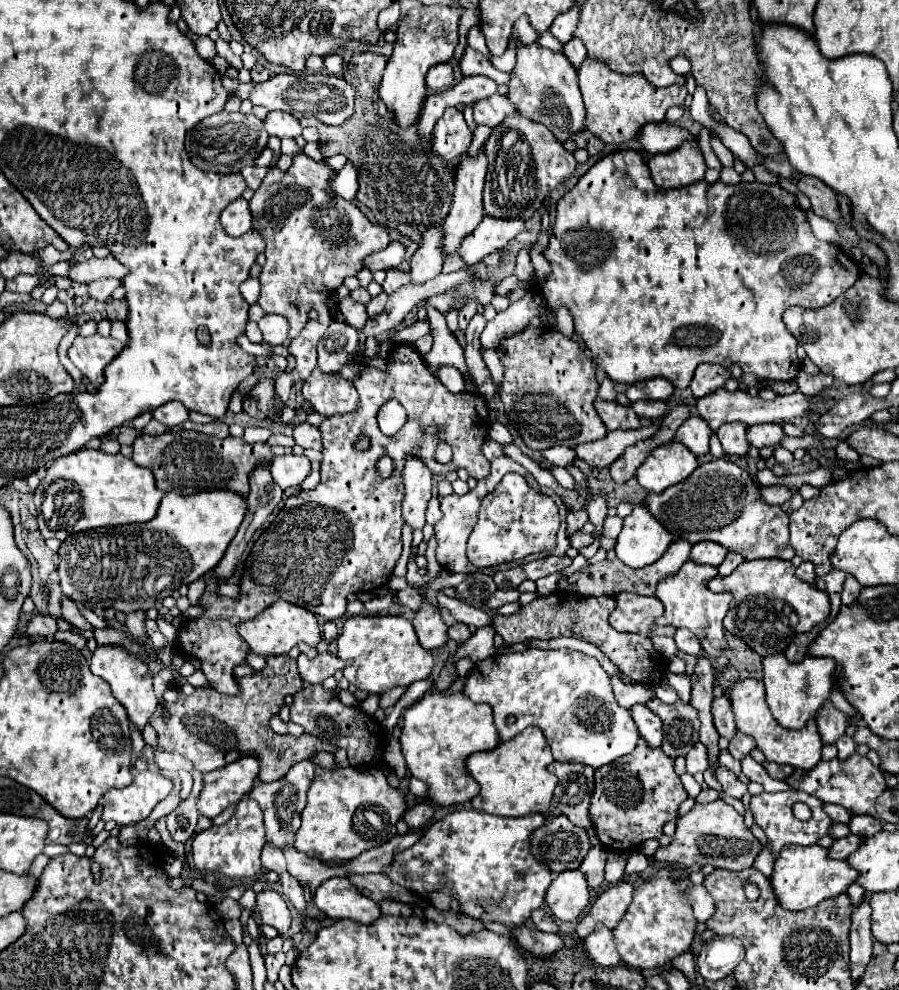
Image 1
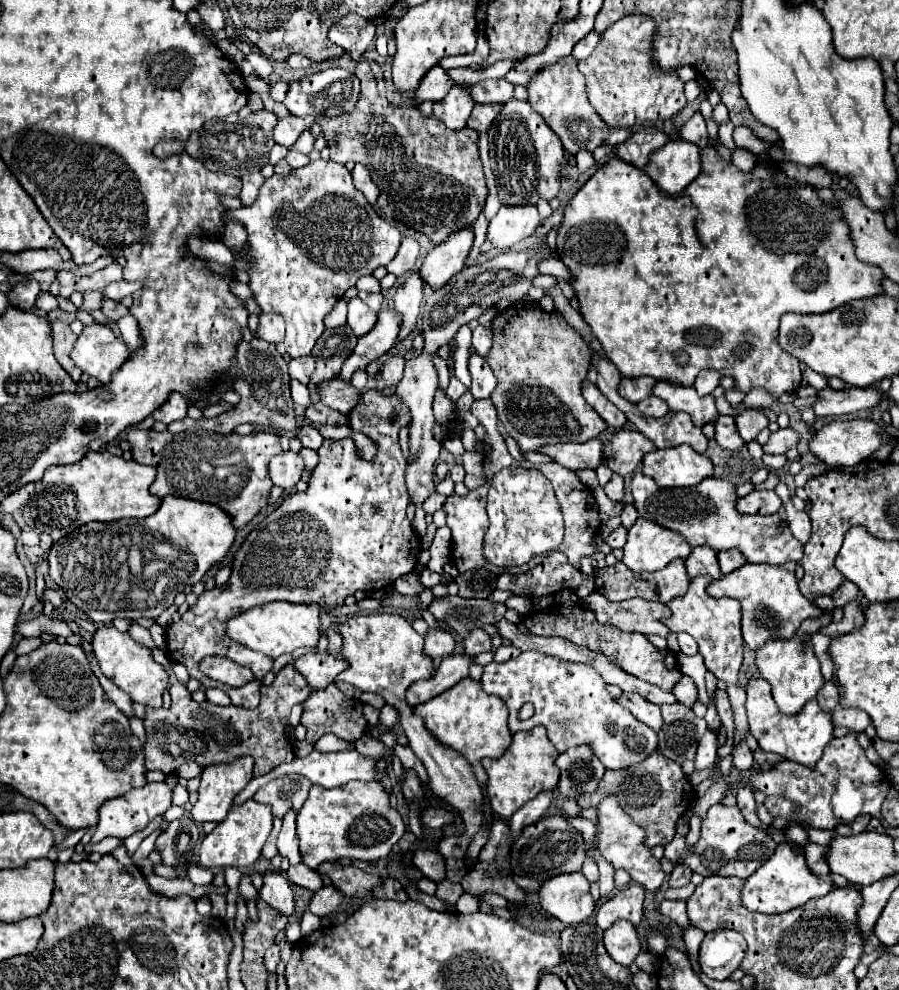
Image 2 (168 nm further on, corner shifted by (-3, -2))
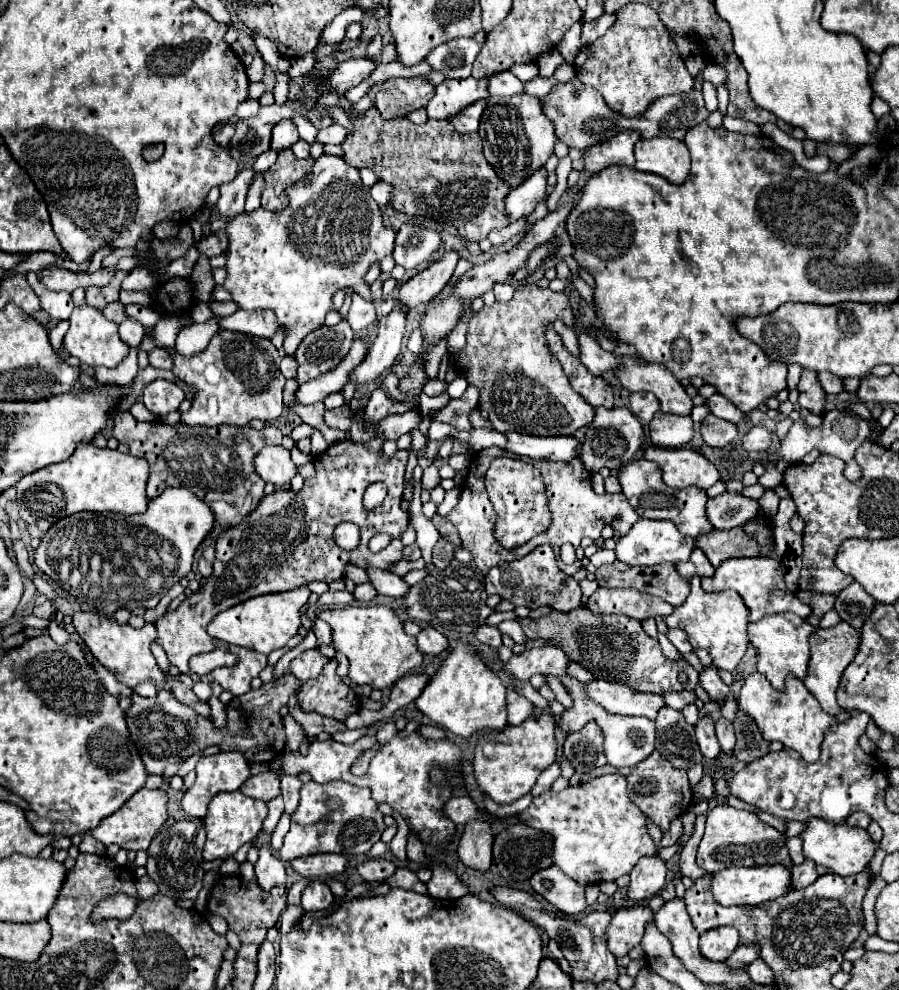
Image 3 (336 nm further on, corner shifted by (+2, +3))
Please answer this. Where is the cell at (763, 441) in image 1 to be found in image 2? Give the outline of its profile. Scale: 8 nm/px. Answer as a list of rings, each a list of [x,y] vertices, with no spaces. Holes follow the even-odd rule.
[[[745,409],[743,413],[735,415],[735,425],[737,425],[743,441],[749,443],[749,441],[753,441],[757,437],[757,433],[761,429],[765,429],[769,425],[769,419],[757,409]]]

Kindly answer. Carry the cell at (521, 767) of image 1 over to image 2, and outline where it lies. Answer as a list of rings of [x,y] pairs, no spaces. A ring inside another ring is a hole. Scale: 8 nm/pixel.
[[[533,727],[531,731],[515,733],[511,747],[499,759],[483,759],[483,767],[487,771],[487,795],[493,811],[499,817],[509,819],[537,793],[545,789],[555,789],[559,781],[559,769],[555,765],[557,757],[559,751],[549,741],[545,727]]]

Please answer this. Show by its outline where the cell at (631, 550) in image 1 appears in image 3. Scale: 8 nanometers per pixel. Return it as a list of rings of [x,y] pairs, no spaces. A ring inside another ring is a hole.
[[[640,518],[628,534],[624,534],[618,544],[616,544],[616,556],[620,562],[628,564],[628,566],[654,566],[660,562],[682,562],[690,558],[690,552],[694,548],[694,540],[690,540],[688,536],[680,534],[678,528],[672,522],[664,522],[664,520],[646,520]]]

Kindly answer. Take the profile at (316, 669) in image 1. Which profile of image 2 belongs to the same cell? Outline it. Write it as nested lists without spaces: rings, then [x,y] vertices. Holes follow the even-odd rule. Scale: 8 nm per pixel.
[[[307,653],[293,665],[313,689],[325,689],[345,667],[349,667],[345,659],[337,659],[331,653]]]

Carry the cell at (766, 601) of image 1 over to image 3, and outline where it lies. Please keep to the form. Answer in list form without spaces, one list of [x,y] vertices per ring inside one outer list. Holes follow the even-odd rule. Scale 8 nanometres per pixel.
[[[756,556],[756,558],[730,558],[726,562],[722,562],[716,568],[716,574],[712,578],[702,578],[702,588],[706,592],[716,592],[716,590],[736,590],[748,612],[750,612],[750,622],[762,620],[764,616],[770,614],[780,614],[780,612],[794,612],[800,618],[806,618],[812,614],[812,608],[808,604],[802,604],[792,592],[786,590],[784,584],[784,572],[778,560],[774,558],[764,558],[764,556]]]

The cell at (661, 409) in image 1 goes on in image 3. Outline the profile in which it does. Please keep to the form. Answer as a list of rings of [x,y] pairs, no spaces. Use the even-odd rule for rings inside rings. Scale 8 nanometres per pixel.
[[[630,394],[630,410],[634,416],[638,416],[642,422],[650,422],[654,414],[660,410],[660,402],[654,394]]]

